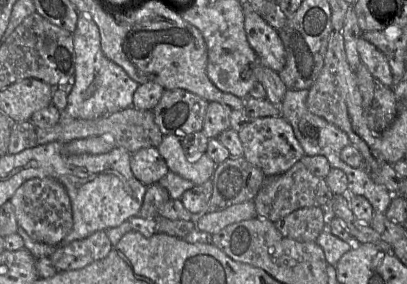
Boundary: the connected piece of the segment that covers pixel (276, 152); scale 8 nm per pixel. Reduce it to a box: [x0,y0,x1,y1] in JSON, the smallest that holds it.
[238,116,305,177]

